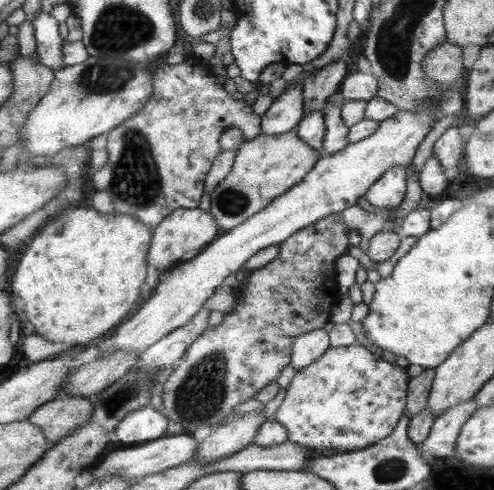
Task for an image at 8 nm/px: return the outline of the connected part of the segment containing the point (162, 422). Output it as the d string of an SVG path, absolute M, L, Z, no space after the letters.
M146 405L130 412L128 416L115 426L113 430L120 444L134 444L134 442L148 442L163 437L167 431L168 419L162 412Z

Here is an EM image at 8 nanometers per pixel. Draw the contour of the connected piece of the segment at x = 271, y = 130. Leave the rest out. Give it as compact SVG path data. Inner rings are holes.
M293 82L284 93L278 95L261 116L262 133L278 135L295 130L306 110L303 105L302 82Z

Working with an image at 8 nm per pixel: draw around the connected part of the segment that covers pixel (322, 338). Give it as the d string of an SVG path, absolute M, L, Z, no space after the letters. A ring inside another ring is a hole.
M318 328L295 338L291 352L291 366L298 371L318 360L329 347L329 333Z

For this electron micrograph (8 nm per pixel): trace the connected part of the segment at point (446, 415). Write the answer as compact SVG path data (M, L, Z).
M475 398L458 404L434 419L429 435L421 442L420 450L432 452L435 458L454 455L454 448L463 424L478 409Z

